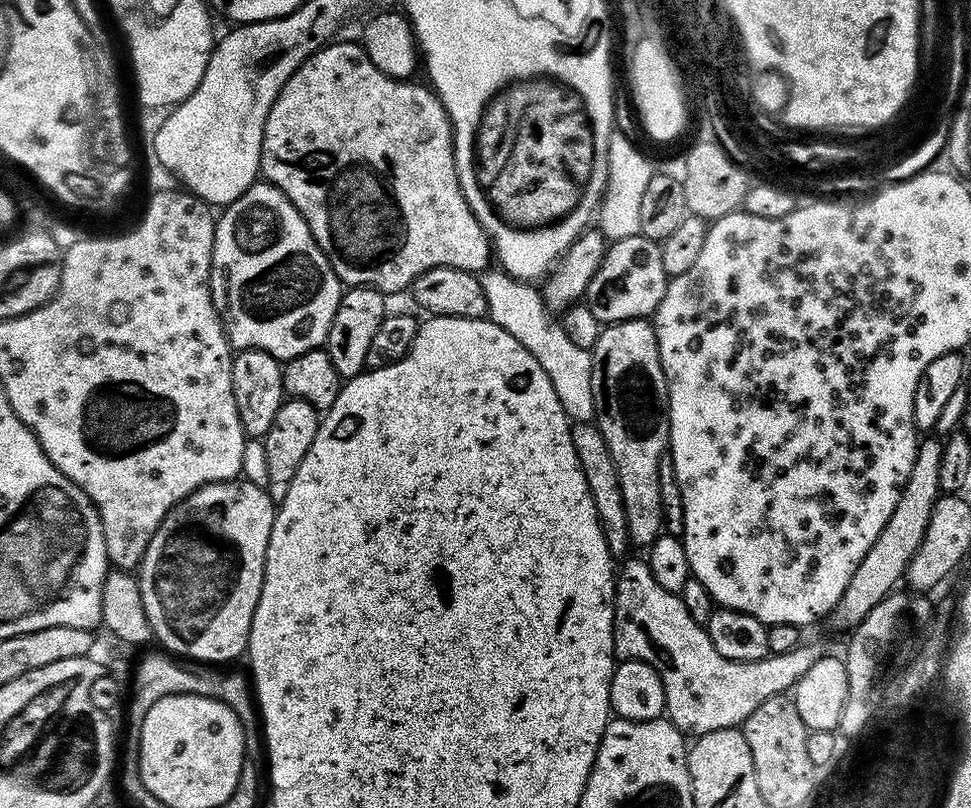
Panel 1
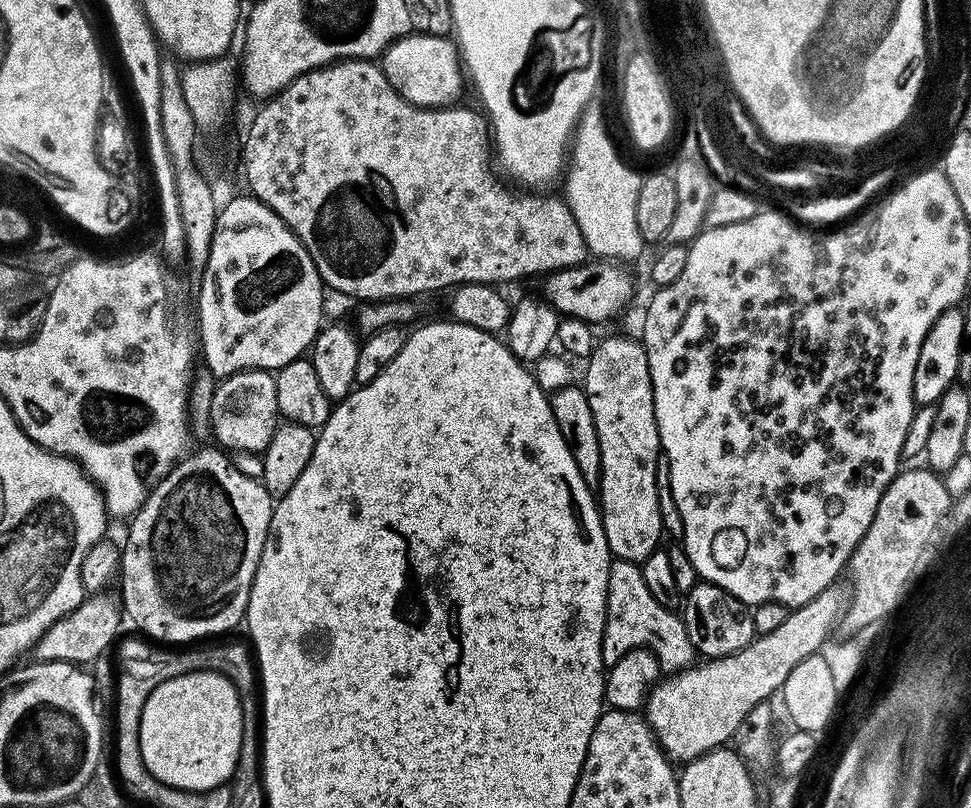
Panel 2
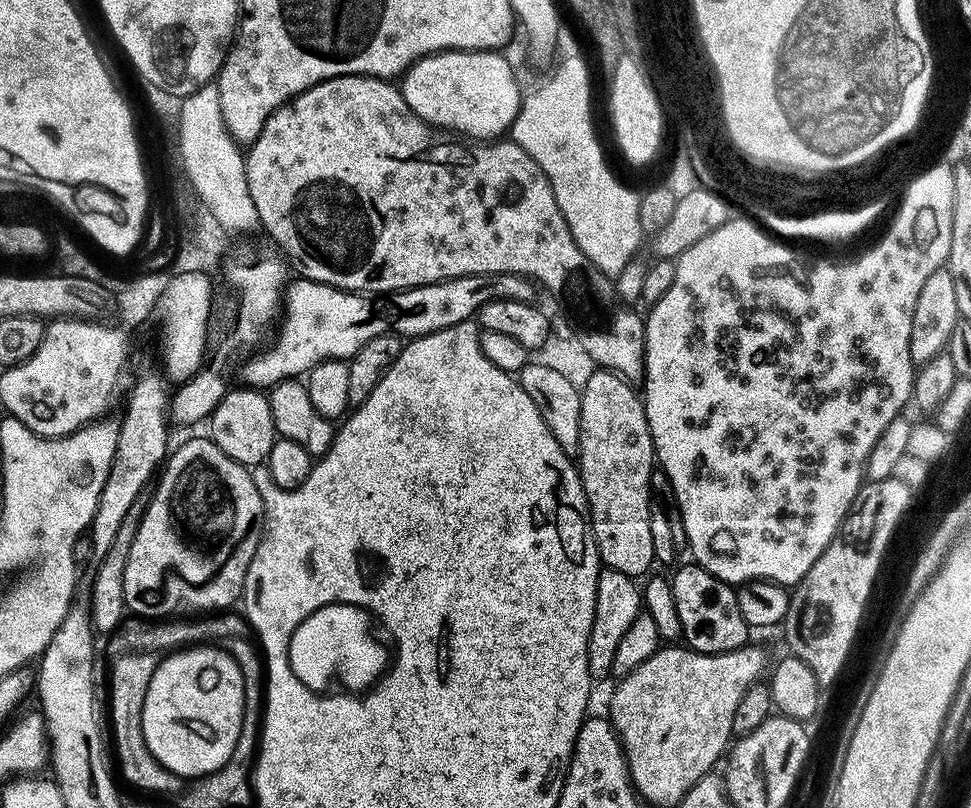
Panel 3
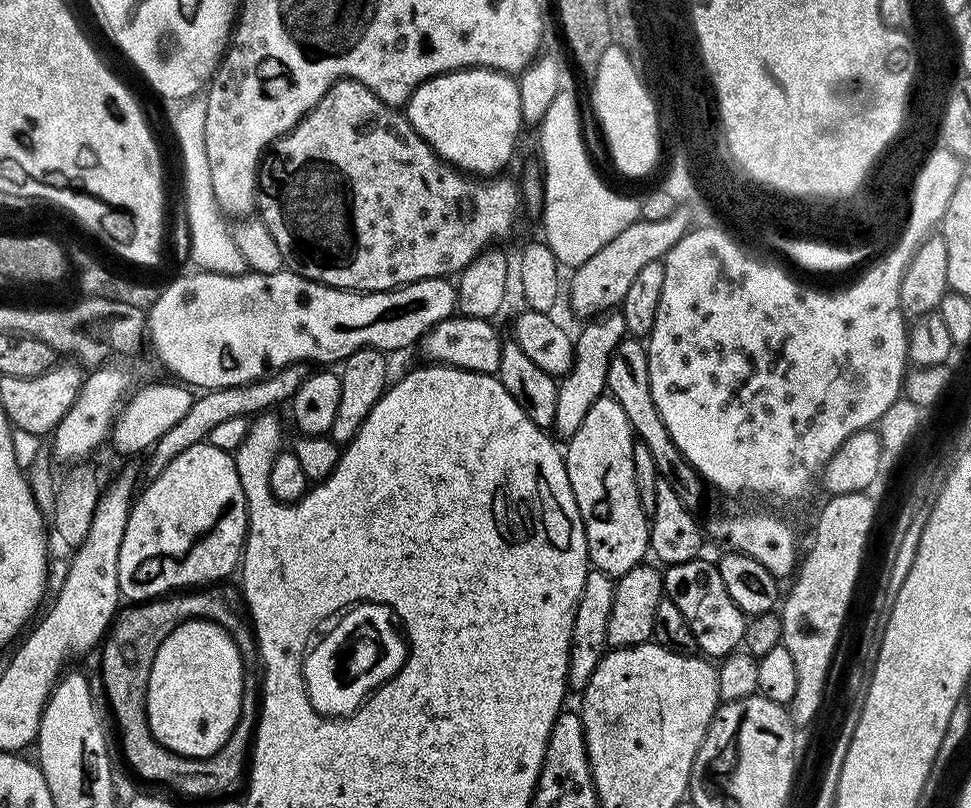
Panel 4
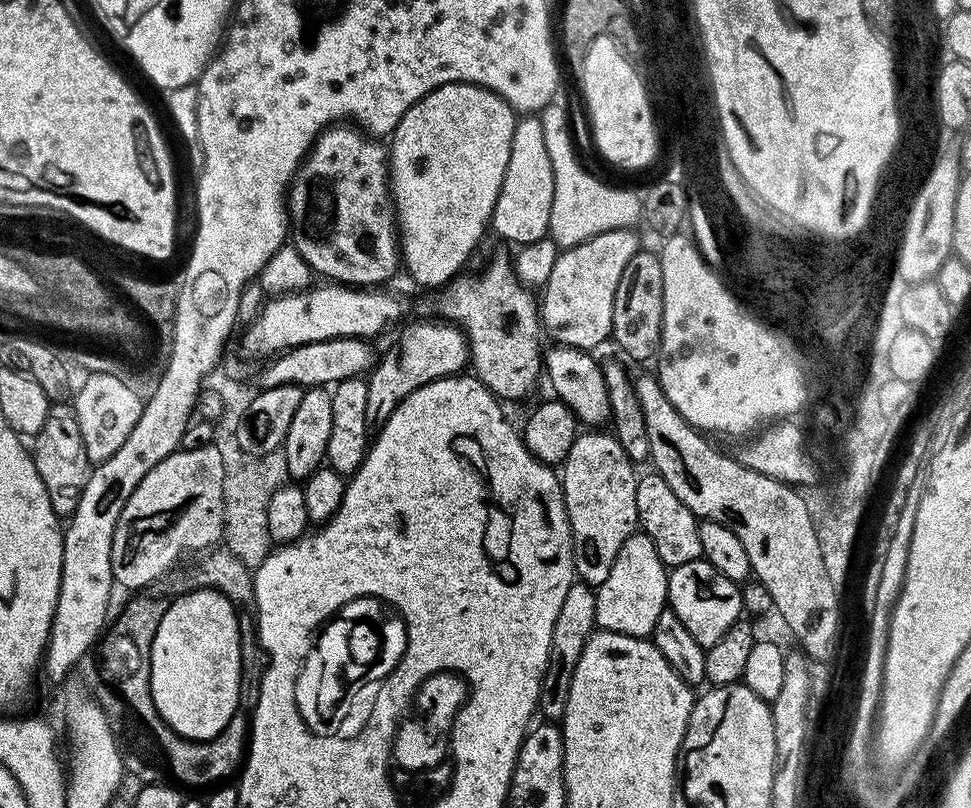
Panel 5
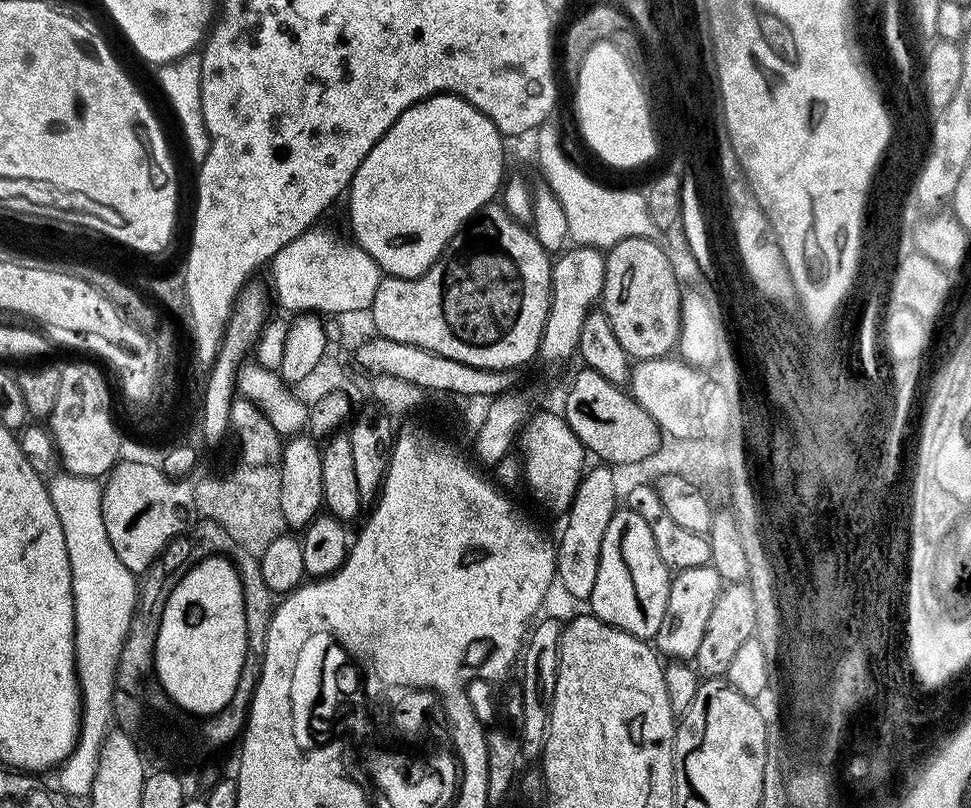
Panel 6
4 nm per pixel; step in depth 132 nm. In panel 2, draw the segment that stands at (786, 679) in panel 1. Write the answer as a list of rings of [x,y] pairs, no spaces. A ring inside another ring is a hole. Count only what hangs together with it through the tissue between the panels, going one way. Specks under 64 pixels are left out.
[[[613,559],[606,598],[606,626],[602,634],[602,662],[605,669],[612,668],[622,654],[635,648],[649,648],[656,653],[661,669],[668,674],[681,672],[693,663],[694,649],[683,619],[673,609],[659,604],[654,594],[650,594],[640,565],[629,560]]]

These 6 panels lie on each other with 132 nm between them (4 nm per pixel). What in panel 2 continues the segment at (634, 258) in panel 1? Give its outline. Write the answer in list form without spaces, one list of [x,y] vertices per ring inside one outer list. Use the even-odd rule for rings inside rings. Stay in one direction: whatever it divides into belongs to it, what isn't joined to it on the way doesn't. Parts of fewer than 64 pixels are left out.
[[[603,258],[593,259],[576,265],[547,273],[543,297],[561,317],[584,320],[593,326],[604,324],[624,312],[624,307],[632,300],[632,276],[623,263]]]

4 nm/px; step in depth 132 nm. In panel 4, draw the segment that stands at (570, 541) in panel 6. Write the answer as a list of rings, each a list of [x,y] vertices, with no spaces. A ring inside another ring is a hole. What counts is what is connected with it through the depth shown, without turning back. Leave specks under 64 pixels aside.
[[[605,394],[598,398],[598,402],[594,402],[594,406],[590,406],[582,426],[578,426],[573,436],[567,437],[568,448],[563,449],[566,474],[570,478],[570,486],[574,490],[574,498],[578,502],[578,510],[584,523],[588,563],[595,571],[604,572],[613,578],[624,576],[639,564],[645,563],[650,552],[650,516],[638,498],[634,474],[634,446],[637,442],[630,418],[626,418],[626,410],[622,410],[622,406],[611,394]]]

